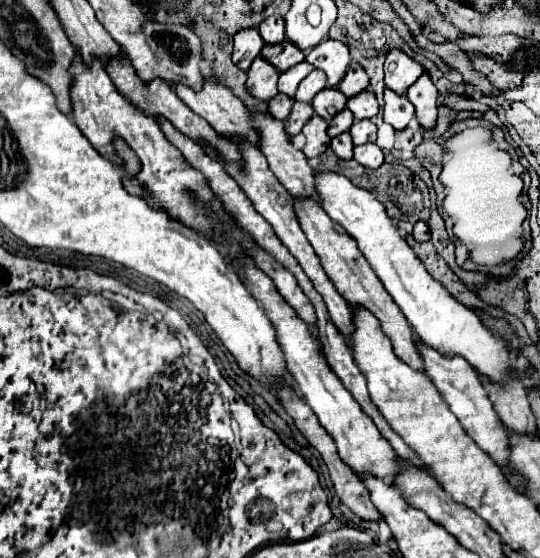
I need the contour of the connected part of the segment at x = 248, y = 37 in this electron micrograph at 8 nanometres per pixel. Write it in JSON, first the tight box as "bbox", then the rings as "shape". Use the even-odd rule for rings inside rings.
{"bbox":[233,28,263,70],"shape":[[[243,28],[233,38],[233,62],[241,70],[249,70],[251,62],[259,56],[263,48],[263,38],[259,36],[257,28]]]}

